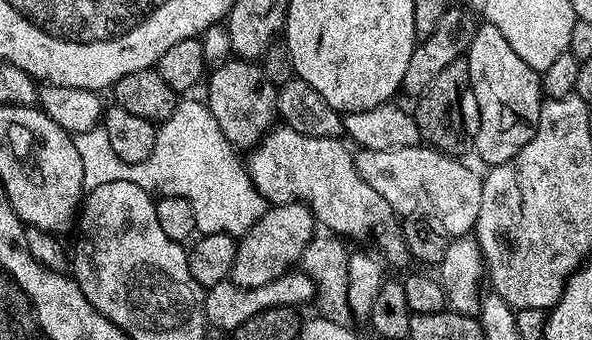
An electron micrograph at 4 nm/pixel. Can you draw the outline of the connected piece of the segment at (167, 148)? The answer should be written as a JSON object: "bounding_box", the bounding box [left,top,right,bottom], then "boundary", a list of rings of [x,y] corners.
{"bounding_box":[73,100,268,235],"boundary":[[[179,100],[174,114],[157,126],[152,155],[135,165],[124,163],[124,159],[112,151],[112,143],[108,143],[108,131],[104,127],[73,134],[73,138],[80,163],[84,166],[86,191],[103,183],[127,181],[144,187],[144,191],[152,195],[183,197],[192,203],[197,232],[202,235],[241,235],[266,214],[268,202],[262,198],[260,191],[256,191],[243,160],[238,159],[235,146],[231,145],[224,131],[220,131],[220,123],[216,123],[216,115],[212,115],[205,100]]]}

